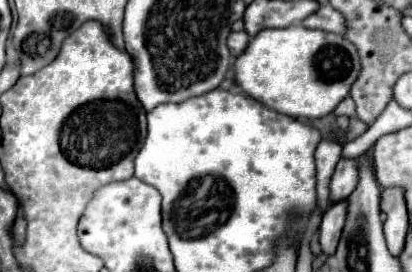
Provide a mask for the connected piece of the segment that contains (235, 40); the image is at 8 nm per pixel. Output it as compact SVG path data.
M242 30L242 32L230 32L230 36L228 36L230 54L232 56L240 56L242 50L248 46L248 42L250 42L250 36L248 36L246 30Z

